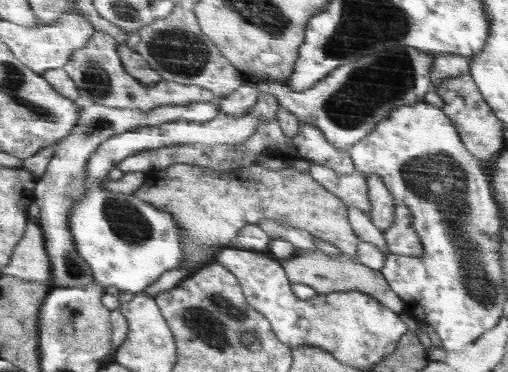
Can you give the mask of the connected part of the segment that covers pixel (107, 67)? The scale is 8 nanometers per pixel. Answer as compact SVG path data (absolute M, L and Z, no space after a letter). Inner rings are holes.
M98 30L88 46L77 50L72 61L66 65L65 70L79 85L80 94L85 103L150 112L170 104L186 105L216 100L216 94L211 90L194 84L186 86L173 80L164 80L163 84L145 85L125 69L124 60L119 51L120 45L122 44L117 38Z

